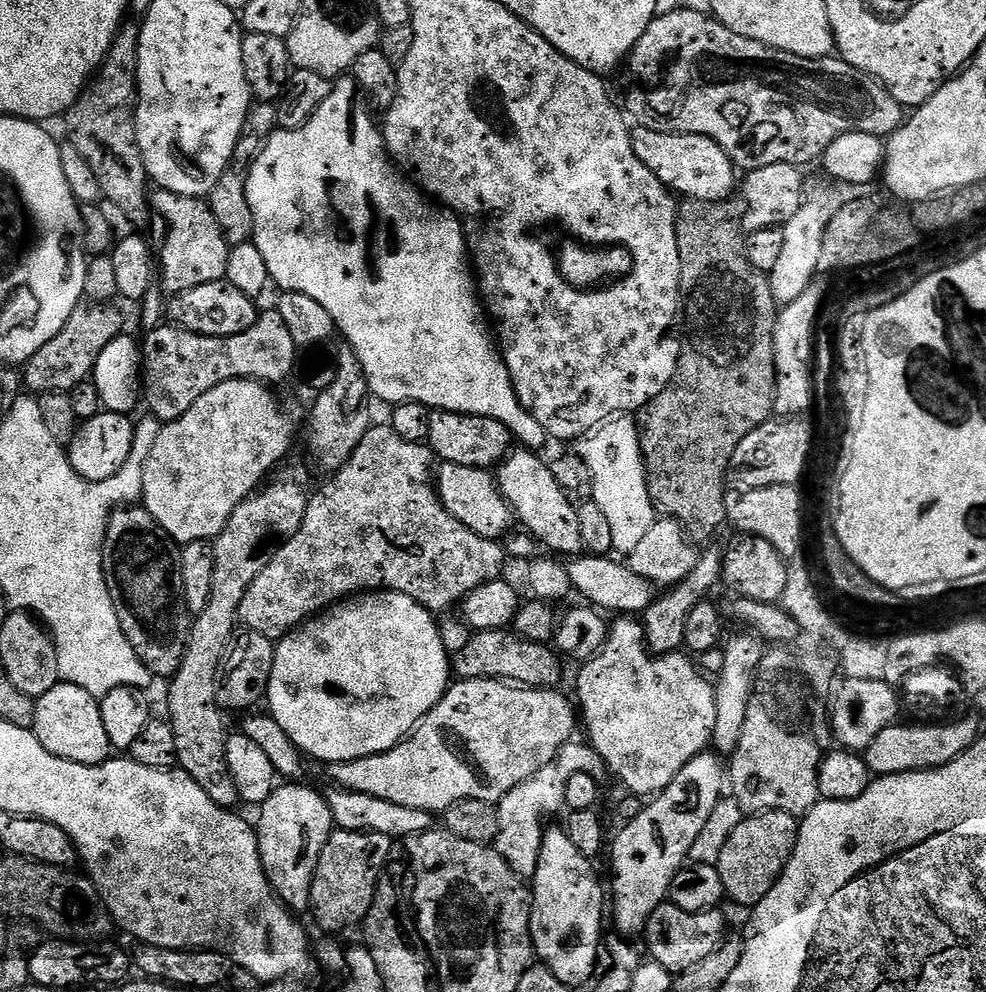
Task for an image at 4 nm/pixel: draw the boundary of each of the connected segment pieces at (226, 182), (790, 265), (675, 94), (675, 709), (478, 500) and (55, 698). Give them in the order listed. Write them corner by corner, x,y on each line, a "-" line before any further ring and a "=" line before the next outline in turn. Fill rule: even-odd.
256,102
248,109
248,117
242,126
240,141
236,144
236,149
232,155
232,161
228,163
228,168
218,178
214,190
207,197
206,203
212,210
221,231
227,238
229,245
247,244
252,240
252,211
246,198
246,182
248,181
248,169
256,155
259,154
262,142
272,137
277,131
276,105
272,102
=
805,179
804,197
798,206
798,214
794,214
794,218
790,218
790,222
783,225
786,243
782,246
782,255
774,265
774,270
767,273
770,290
777,305
783,306
794,302
798,294
802,294
814,283
820,272
822,238
826,226
830,226
830,218
834,218
838,207
836,192
831,188
833,185
827,179
824,180
=
673,8
673,12
661,11
646,26
646,34
638,38
626,61
629,74
640,76
640,81
628,92
626,107
627,115
633,121
636,119
639,127
705,136
722,146
737,169
751,170
775,164
805,166
811,160
819,161
830,142
842,134
861,132
887,138
906,119
905,109
880,87
878,80
856,72
835,55
823,56
821,60
798,58
734,34
734,30
711,14
=
583,606
584,608
572,608
565,616
559,617
554,633
554,648
561,657
569,656
572,660
588,660
580,668
580,673
576,676
576,696
579,711
582,713
582,724
588,727
587,739
590,741
592,748
602,758
602,762
608,768
609,773
613,777
617,776
622,783
625,784
627,791
634,796
643,796
645,798
655,797
663,792
666,786
670,786
670,782
678,774
678,770
682,770
682,766
686,766
686,762
690,762
694,757
699,756
711,745
712,731
714,730
714,694
715,687
710,683
709,677
695,663
692,664
687,660
687,655
680,652
672,652
668,656
654,656
648,651
648,645
644,642
644,625
636,618
616,618
612,624
612,629
608,632
608,624
603,620
605,617
601,615
597,609
591,606
=
441,463
434,472
434,487
437,496
440,497
441,506
450,514
454,514
458,522
474,530
474,534
494,541
499,541
500,536
509,535
508,527
514,524
514,517
491,471
=
61,682
46,690
46,694
36,700
31,729
47,752
66,762
94,766
109,759
110,745
102,727
100,701
82,686

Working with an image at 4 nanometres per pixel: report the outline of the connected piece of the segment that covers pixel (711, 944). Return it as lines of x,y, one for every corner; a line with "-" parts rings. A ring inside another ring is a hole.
671,902
659,904
654,910
654,914
650,914
642,933
642,939
648,943
648,952
652,955
649,957
655,963
666,966
666,970
673,974
688,972
694,966
698,966
698,962
706,962
706,958
710,958
710,954
717,952
726,940
724,931
727,930
728,924
724,921
722,913
720,908
711,908
705,912
687,912
686,910
678,910
678,906
674,906

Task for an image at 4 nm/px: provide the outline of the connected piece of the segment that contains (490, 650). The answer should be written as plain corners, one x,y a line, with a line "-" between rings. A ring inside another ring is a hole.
504,630
477,631
469,635
462,650
454,653
454,672
461,680
503,680
525,688
555,689
560,680
560,663
561,657
549,645
523,640

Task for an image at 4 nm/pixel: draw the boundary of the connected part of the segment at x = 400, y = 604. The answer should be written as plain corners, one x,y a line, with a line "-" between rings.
372,590
367,594
357,594
333,604
330,610
317,615
315,618
305,620
299,628
295,628
278,641
274,654
274,670
270,674
270,686
266,697
267,711
276,719
278,726
282,726
282,730
286,730
288,737
296,743
297,748
305,757
313,756
316,760
324,760
325,765
357,760
358,758
366,758
370,754
390,750
399,744
404,737
410,735
423,716
448,691
450,687
448,672
450,676
450,654
444,648
444,643
440,637
440,625
437,617
406,594

